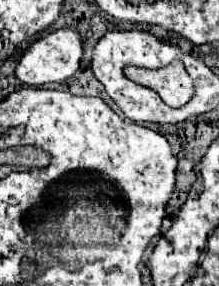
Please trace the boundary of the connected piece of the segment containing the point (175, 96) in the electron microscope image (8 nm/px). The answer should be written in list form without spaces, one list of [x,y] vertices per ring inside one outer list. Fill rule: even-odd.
[[[176,59],[160,69],[142,69],[126,67],[126,77],[138,85],[154,89],[160,99],[170,107],[182,107],[188,103],[188,97],[194,97],[194,81],[186,72],[183,63]]]

